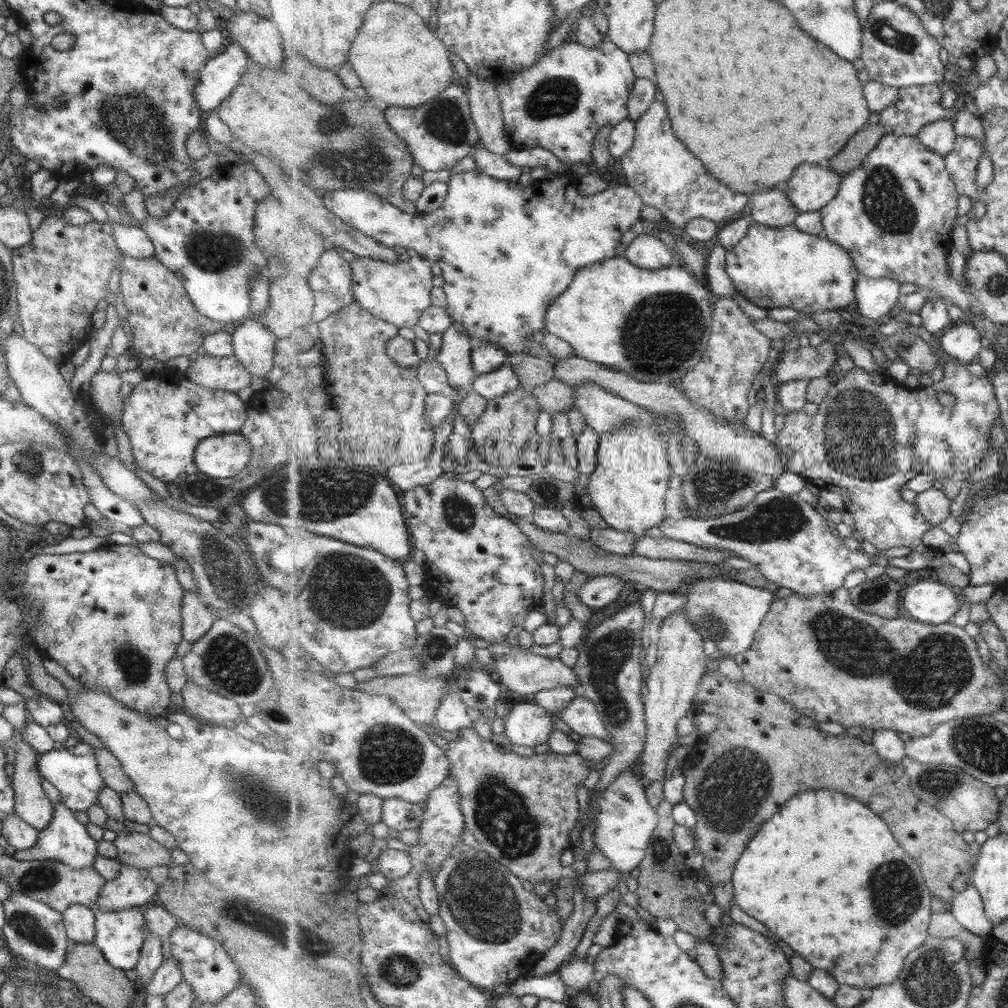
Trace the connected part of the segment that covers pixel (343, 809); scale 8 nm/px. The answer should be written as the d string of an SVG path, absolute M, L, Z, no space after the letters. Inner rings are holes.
M81 685L79 690L67 690L68 697L66 701L71 706L71 714L73 718L80 723L81 726L101 741L105 749L113 755L113 758L121 765L121 770L131 781L135 793L145 801L148 806L151 822L157 826L164 828L167 832L174 836L177 848L185 853L188 865L201 872L207 882L215 887L227 892L228 895L245 898L269 908L277 908L277 910L301 910L305 908L318 908L322 905L323 896L331 892L338 892L337 884L345 882L349 877L349 869L351 869L351 861L355 858L355 853L351 850L349 842L355 836L359 836L361 832L371 832L371 828L362 815L362 810L358 803L349 803L345 797L337 796L331 790L331 784L328 782L328 770L320 761L318 756L309 748L307 752L291 752L291 750L283 750L283 752L273 752L267 750L267 736L265 734L265 744L255 744L257 732L250 726L253 722L248 720L240 720L233 725L208 725L206 722L190 718L186 712L182 714L169 714L159 717L143 716L139 712L131 712L129 708L125 708L119 701L111 698L97 687L87 687Z

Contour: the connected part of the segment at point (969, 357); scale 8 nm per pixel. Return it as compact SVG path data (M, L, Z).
M965 317L946 329L946 333L940 338L939 346L965 366L971 365L983 350L981 334Z

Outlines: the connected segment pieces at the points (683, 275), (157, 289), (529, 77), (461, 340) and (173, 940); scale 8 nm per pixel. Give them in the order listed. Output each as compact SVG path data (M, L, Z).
M614 257L603 260L600 263L591 264L590 267L583 268L582 271L575 276L573 283L567 288L563 295L559 296L553 304L546 318L546 332L559 336L566 340L569 344L574 346L575 356L581 357L593 362L600 362L616 372L625 372L635 376L636 380L640 382L659 382L659 383L679 383L683 376L693 369L699 361L702 360L703 355L707 352L707 345L709 336L712 333L712 326L714 323L713 310L711 310L711 292L705 288L705 284L701 284L695 276L691 276L687 270L683 270L677 264L671 267L664 267L657 271L646 270L639 268L639 266L631 263L626 257Z
M124 256L119 287L123 294L123 306L127 309L127 326L131 332L129 350L140 352L145 358L153 358L163 364L175 356L192 359L200 352L206 336L226 330L223 323L201 316L191 306L181 282L154 257L135 259Z
M570 38L558 47L553 47L547 54L544 54L533 66L521 70L520 73L505 81L505 79L498 80L498 88L500 90L500 97L502 98L502 111L504 114L504 120L506 124L506 136L512 142L512 146L515 149L530 149L530 148L546 148L551 150L553 154L557 155L557 161L562 167L568 168L572 164L578 162L585 162L585 160L591 160L592 150L594 145L594 138L597 133L608 124L619 124L622 120L628 118L629 115L629 94L635 88L636 80L638 76L634 73L634 68L630 63L630 56L628 52L625 52L622 48L619 48L613 41L605 40L605 42L597 48L589 48L579 41Z
M451 326L442 333L441 347L433 353L447 372L450 386L463 396L474 390L478 378L472 363L472 347L473 340Z
M182 924L173 929L167 939L170 941L170 954L178 962L182 980L189 983L196 1004L215 1006L240 984L237 966L217 941Z

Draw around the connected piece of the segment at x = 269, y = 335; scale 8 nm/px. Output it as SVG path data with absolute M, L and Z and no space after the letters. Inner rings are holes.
M247 320L240 322L238 327L231 328L232 355L244 366L250 378L261 378L265 380L272 366L272 356L276 336L259 321Z

